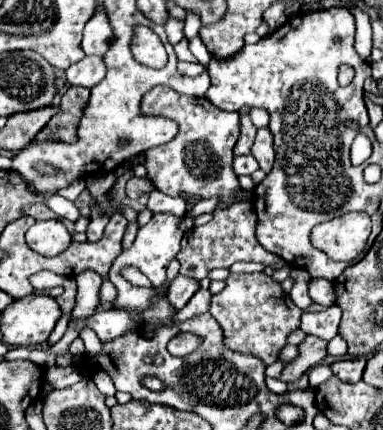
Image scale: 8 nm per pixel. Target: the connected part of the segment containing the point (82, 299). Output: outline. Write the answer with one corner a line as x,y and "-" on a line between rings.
82,272
76,276
76,282
78,282
78,294
76,304
70,312
72,322
80,322
96,314
96,308
100,306
102,278
96,272

